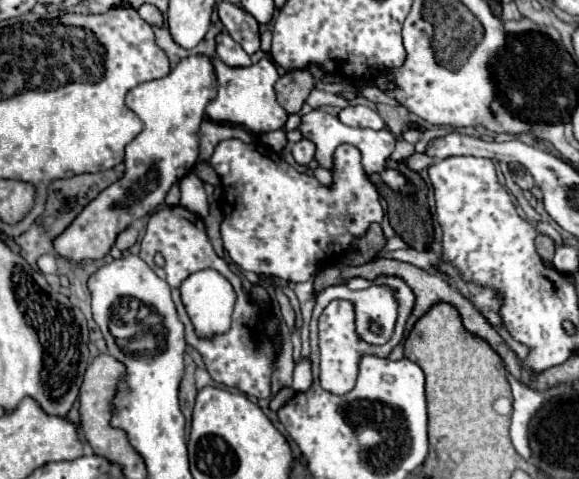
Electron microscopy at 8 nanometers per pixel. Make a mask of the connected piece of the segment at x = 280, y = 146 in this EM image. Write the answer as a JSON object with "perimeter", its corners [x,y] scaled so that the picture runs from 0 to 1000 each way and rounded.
{"perimeter":[[[482,269],[482,273],[468,273],[468,278],[454,278],[454,282],[451,282],[451,294],[454,294],[458,303],[465,303],[468,311],[475,311],[478,319],[485,319],[485,315],[492,311],[492,303],[496,303],[492,273],[489,273],[489,269]]]}

